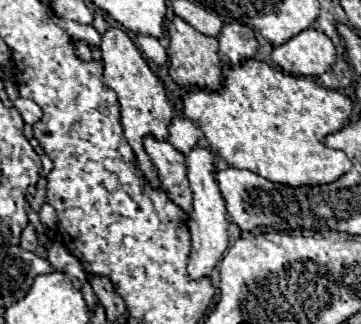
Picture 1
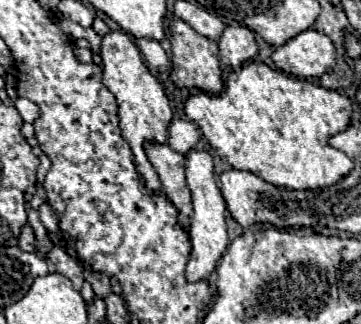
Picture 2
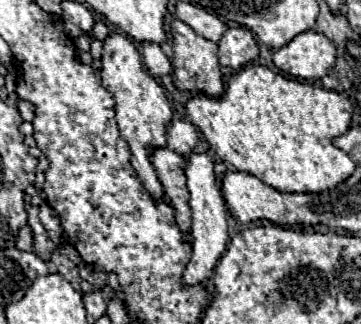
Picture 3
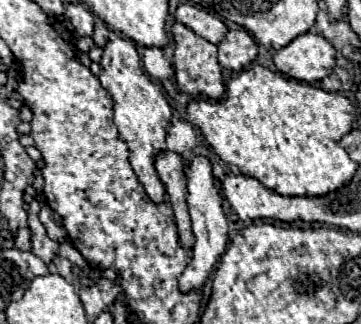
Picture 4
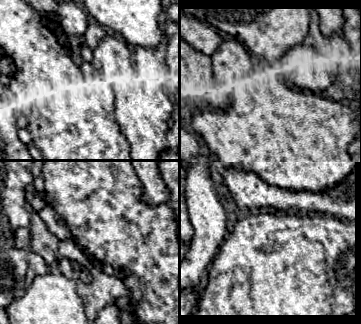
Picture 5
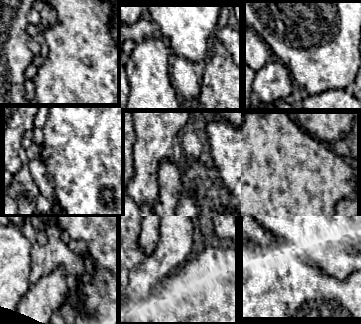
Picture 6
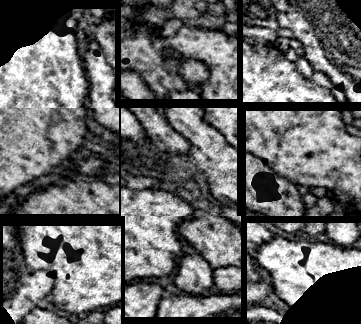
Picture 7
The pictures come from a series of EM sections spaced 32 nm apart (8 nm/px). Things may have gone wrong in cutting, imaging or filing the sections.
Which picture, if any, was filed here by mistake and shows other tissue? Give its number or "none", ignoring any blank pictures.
none

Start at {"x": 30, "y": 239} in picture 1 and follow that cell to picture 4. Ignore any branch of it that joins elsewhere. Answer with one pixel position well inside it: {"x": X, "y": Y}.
{"x": 23, "y": 237}

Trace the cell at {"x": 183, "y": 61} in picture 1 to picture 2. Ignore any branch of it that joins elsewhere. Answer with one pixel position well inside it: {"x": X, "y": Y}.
{"x": 195, "y": 60}

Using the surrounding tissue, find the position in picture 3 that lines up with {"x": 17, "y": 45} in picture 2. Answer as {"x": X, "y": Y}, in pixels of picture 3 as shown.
{"x": 17, "y": 45}

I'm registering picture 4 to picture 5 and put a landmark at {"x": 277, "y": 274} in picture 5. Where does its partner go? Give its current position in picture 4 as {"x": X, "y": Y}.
{"x": 279, "y": 284}

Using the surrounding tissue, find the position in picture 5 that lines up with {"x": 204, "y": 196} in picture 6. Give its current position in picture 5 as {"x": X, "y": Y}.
{"x": 209, "y": 171}

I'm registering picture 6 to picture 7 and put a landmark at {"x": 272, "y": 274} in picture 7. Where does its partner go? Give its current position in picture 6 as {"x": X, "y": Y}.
{"x": 207, "y": 37}

